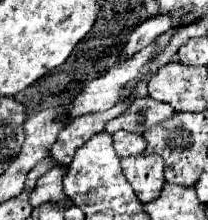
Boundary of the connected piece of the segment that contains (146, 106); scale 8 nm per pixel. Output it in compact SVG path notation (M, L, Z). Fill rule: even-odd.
M138 98L130 104L130 108L120 114L118 118L110 120L106 124L106 130L110 134L114 134L116 130L128 130L134 134L144 134L150 126L156 126L168 118L172 118L176 114L176 110L166 104L166 102L156 102L152 98Z

